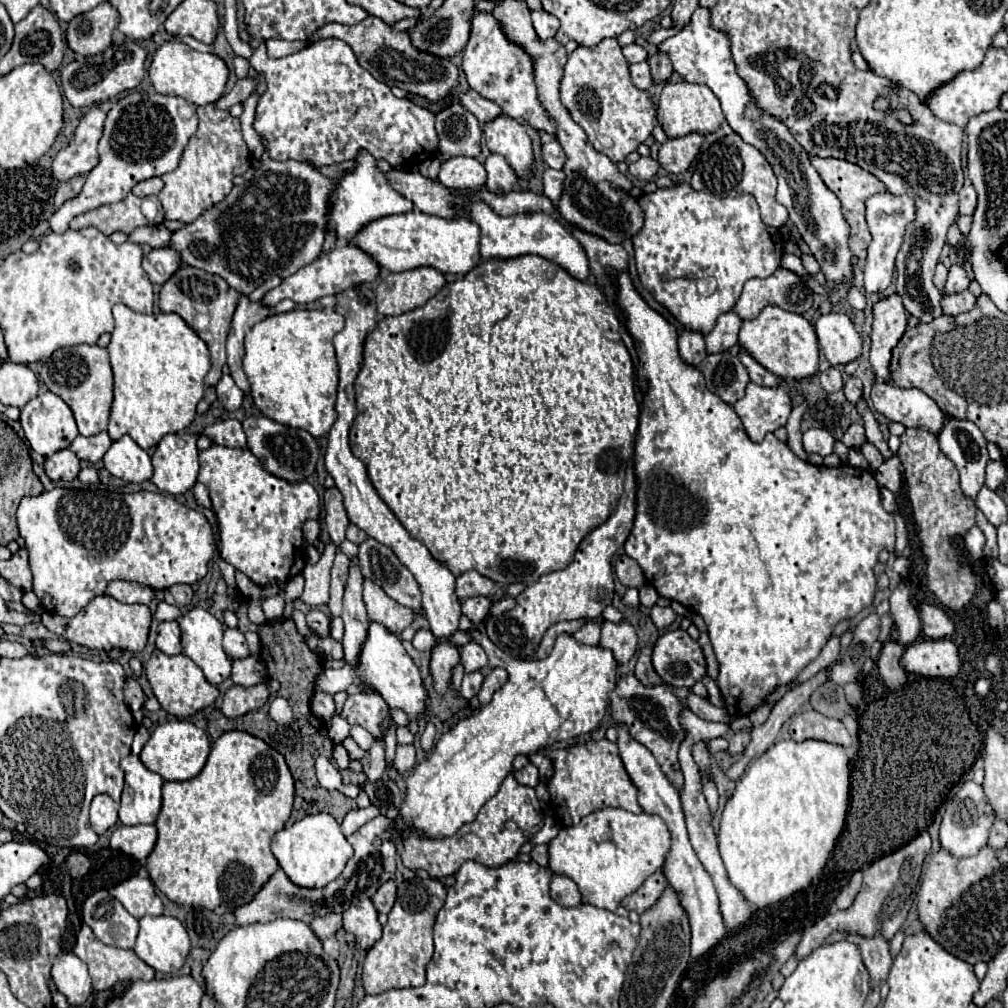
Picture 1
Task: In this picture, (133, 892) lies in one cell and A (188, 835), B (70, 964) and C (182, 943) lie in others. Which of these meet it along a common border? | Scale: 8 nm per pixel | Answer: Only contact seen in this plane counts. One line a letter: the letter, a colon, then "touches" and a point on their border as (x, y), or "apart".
A: touches (152, 881)
B: apart
C: touches (151, 915)

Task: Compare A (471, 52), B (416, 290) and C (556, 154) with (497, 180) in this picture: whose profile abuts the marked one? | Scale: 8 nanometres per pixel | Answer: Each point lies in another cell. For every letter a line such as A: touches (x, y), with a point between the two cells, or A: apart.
A: apart
B: apart
C: apart

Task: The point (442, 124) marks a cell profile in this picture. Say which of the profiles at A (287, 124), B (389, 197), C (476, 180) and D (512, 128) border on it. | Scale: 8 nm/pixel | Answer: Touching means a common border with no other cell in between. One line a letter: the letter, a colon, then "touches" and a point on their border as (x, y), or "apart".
A: touches (436, 135)
B: apart
C: touches (460, 155)
D: touches (482, 136)

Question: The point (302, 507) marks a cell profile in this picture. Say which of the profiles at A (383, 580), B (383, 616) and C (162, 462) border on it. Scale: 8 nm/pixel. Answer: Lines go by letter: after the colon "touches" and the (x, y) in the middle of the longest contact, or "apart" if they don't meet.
A: apart
B: apart
C: touches (199, 467)

